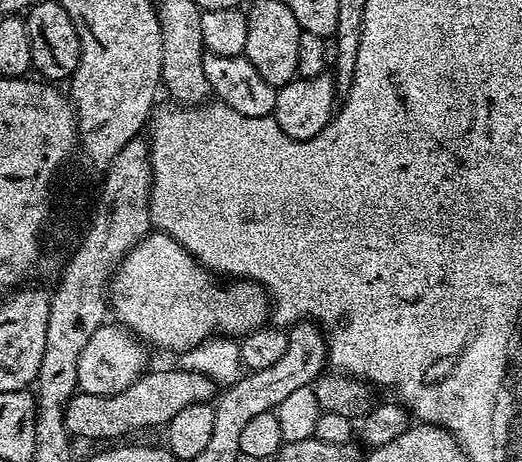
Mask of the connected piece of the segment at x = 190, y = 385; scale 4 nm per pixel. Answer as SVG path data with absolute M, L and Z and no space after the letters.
M178 366L159 368L156 372L144 371L125 390L112 396L89 394L79 390L67 403L65 410L65 426L72 437L80 436L83 440L107 440L103 442L119 442L131 438L134 432L142 428L162 429L185 406L194 404L210 404L216 399L216 377L205 372L190 372Z

